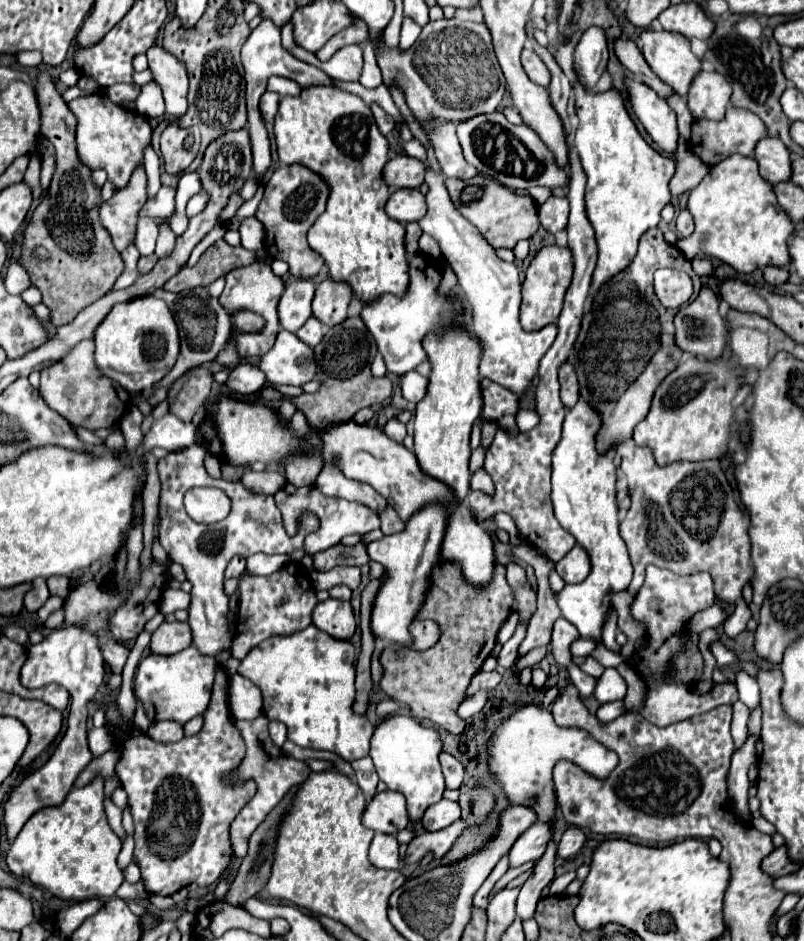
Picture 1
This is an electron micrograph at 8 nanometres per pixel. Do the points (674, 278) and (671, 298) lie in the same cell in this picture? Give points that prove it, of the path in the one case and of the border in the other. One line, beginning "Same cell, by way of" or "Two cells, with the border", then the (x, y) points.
Same cell, by way of (670, 288)

